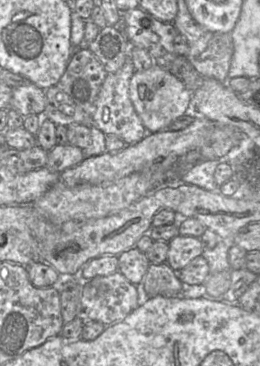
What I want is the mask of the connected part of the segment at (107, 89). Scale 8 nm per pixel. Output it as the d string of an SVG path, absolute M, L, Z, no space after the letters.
M130 52L130 56L127 57L124 65L118 71L107 74L96 99L96 110L91 118L92 126L95 126L105 135L112 134L118 136L126 143L126 145L134 144L142 140L145 136L145 127L137 115L129 97L129 82L134 72L135 69L132 63Z

